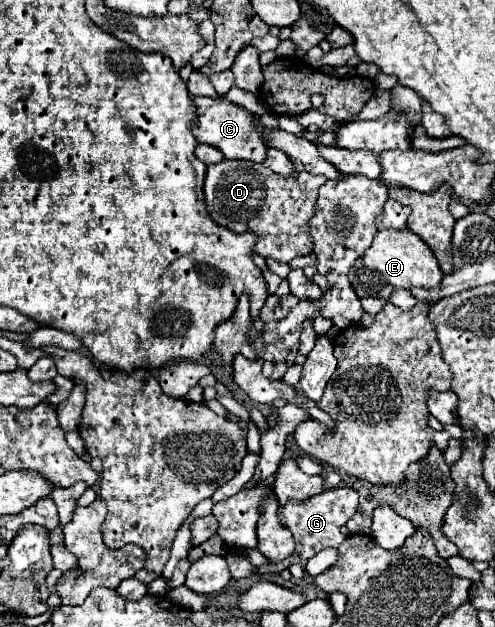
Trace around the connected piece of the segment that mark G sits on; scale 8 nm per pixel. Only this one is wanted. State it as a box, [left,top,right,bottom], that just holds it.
[281,487,359,561]

